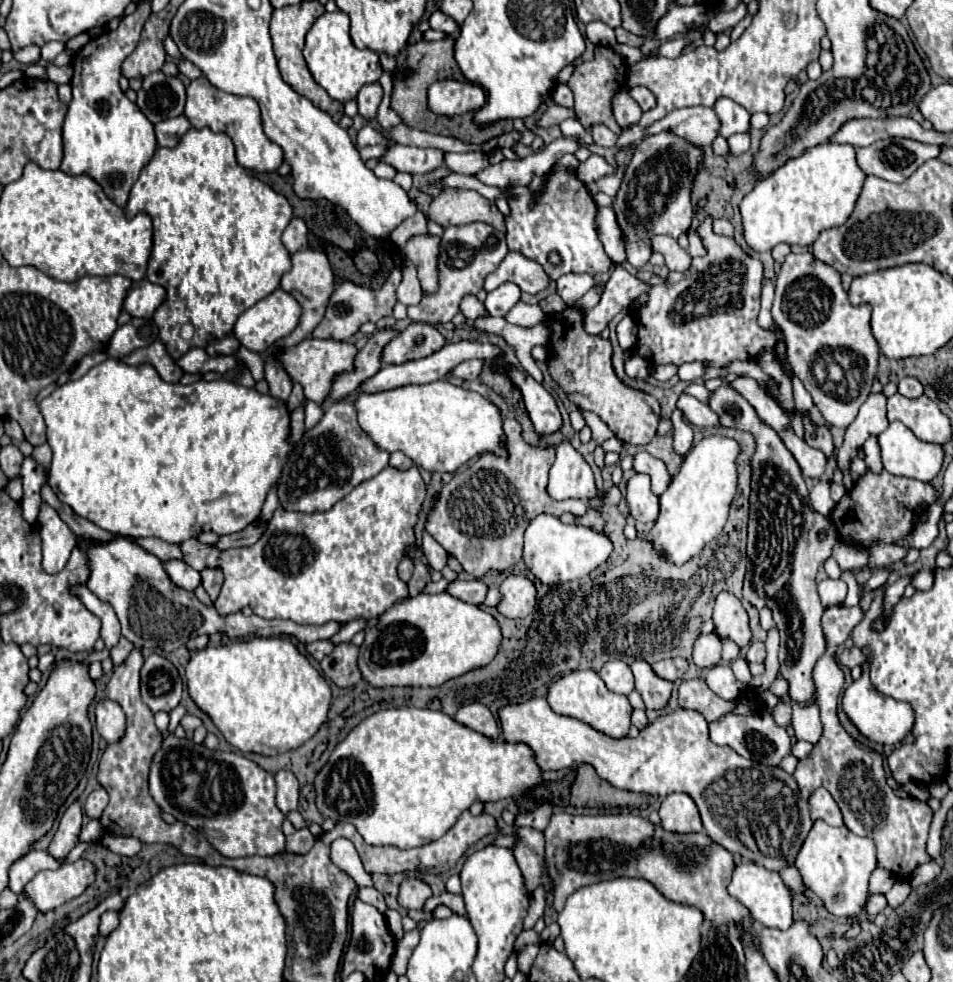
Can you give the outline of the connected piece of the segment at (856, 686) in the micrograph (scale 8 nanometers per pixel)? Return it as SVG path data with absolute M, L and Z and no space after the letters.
M865 646L861 648L861 652L867 656L867 662L861 666L863 674L859 680L855 680L843 694L843 710L849 716L849 720L857 726L857 730L869 738L871 742L877 744L897 744L905 738L905 734L911 730L913 726L913 710L911 706L907 706L907 702L899 702L891 696L881 694L869 680L869 664L871 664L871 650Z

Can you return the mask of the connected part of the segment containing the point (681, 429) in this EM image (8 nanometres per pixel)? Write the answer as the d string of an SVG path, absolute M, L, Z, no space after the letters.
M679 408L673 410L673 416L671 416L671 422L675 426L675 440L673 440L673 448L679 456L685 456L693 444L693 430L691 426L687 426L683 422L683 412Z

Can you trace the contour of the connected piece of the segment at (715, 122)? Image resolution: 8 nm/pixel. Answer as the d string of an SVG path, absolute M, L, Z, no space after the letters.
M693 106L683 110L673 110L667 118L655 122L647 128L647 134L657 134L663 130L671 130L697 146L711 146L721 132L721 120L713 108Z

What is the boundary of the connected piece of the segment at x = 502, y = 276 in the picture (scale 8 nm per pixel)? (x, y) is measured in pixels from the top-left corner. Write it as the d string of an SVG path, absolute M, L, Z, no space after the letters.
M511 250L503 258L503 262L497 266L497 270L485 278L483 288L487 292L491 292L497 286L501 286L503 282L515 282L521 288L521 292L535 296L551 284L551 278L539 262L523 256L519 250Z

